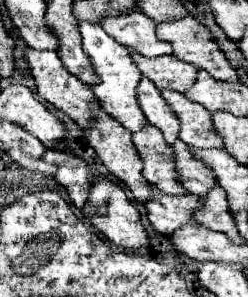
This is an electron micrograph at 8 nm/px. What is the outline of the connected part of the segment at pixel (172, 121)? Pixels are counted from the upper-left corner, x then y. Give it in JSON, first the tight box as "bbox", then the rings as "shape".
{"bbox":[137,79,179,145],"shape":[[[141,79],[137,93],[139,93],[139,105],[141,105],[147,121],[165,135],[165,141],[169,145],[173,145],[179,135],[179,119],[177,119],[175,111],[167,105],[161,91],[149,79]]]}

